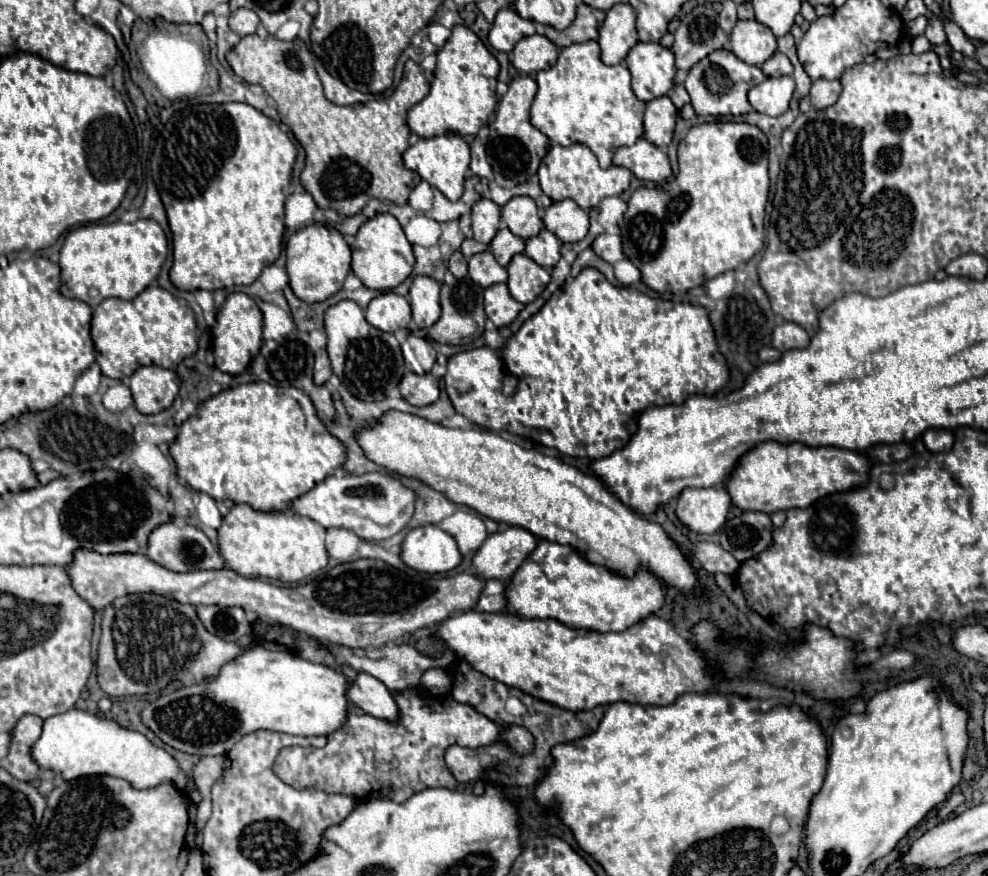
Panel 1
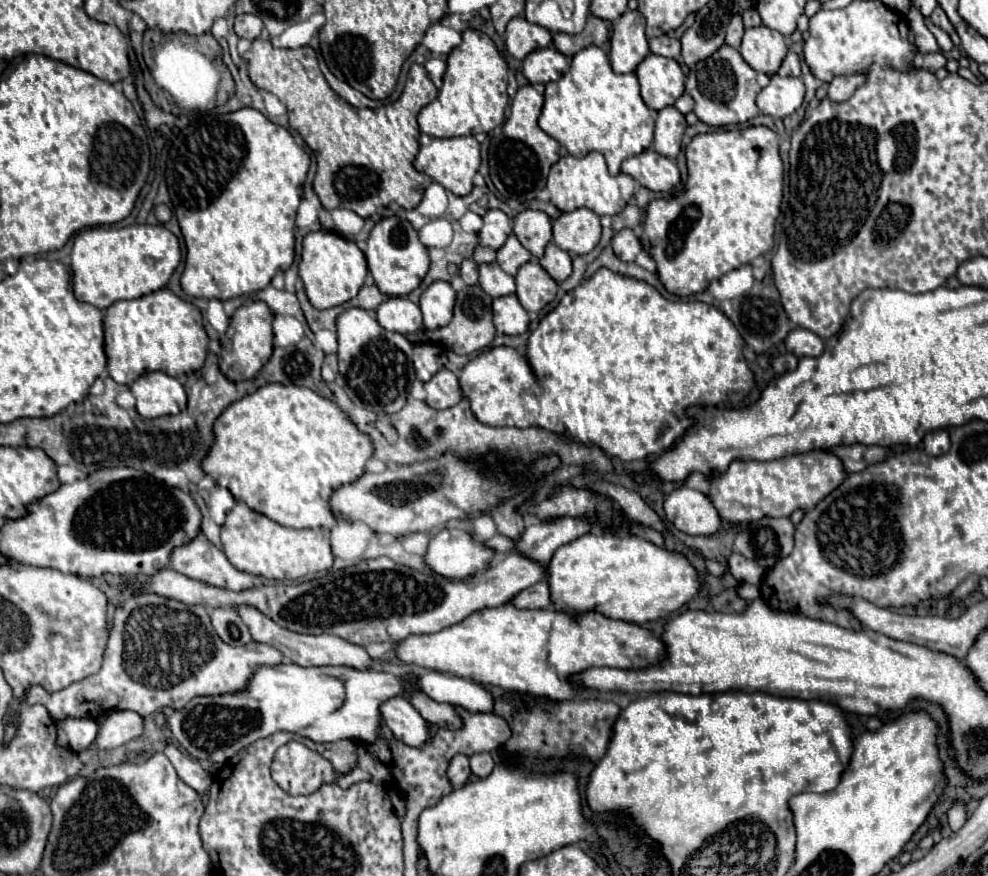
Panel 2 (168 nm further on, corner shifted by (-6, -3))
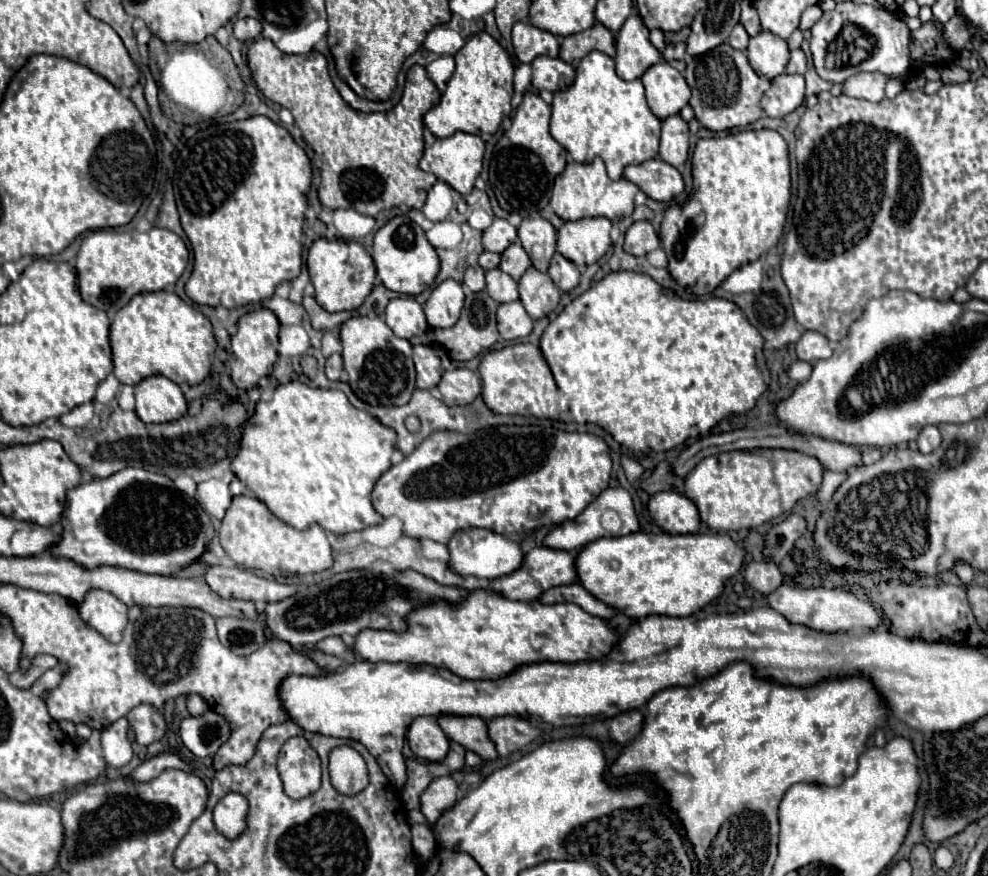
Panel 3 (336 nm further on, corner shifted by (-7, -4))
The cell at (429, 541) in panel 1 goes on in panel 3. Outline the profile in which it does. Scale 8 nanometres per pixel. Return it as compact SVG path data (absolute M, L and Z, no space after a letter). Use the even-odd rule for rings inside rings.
M487 529L457 531L447 543L447 547L449 547L449 569L461 577L477 575L481 579L497 579L515 571L523 561L523 551L517 541L507 539L505 535L499 535Z

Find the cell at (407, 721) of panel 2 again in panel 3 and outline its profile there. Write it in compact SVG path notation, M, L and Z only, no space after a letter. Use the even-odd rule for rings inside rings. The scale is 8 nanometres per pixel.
M417 717L407 729L407 743L423 761L441 761L449 749L449 739L433 717Z

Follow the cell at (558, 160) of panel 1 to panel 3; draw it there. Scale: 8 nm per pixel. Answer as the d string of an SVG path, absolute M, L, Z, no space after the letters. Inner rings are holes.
M595 157L591 163L575 163L569 161L563 173L555 177L551 207L563 221L577 221L583 217L607 217L607 219L621 219L633 213L633 199L639 187L627 179L609 179L605 171L603 159Z

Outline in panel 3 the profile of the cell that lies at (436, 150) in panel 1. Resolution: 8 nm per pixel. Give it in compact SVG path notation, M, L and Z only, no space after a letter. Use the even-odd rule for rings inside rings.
M459 131L459 133L451 135L451 137L437 139L431 147L427 147L423 159L419 161L419 167L421 167L421 169L427 169L429 173L433 173L437 179L445 181L445 183L451 185L455 191L459 191L461 195L467 195L467 193L471 193L477 175L481 173L483 151L485 151L485 143L481 141L481 137Z

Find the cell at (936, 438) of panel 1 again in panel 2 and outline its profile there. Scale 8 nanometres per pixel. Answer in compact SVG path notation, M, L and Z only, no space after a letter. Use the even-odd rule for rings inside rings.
M934 430L924 436L924 450L930 456L940 456L946 454L950 448L950 438L946 430Z

